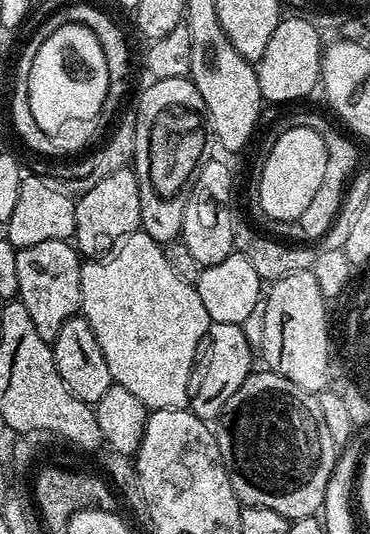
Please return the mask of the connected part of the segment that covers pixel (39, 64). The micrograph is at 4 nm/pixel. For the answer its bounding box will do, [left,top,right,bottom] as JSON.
[27,24,109,135]

